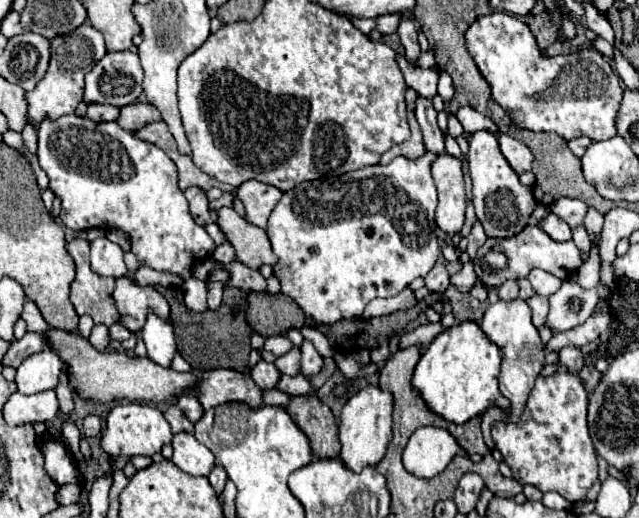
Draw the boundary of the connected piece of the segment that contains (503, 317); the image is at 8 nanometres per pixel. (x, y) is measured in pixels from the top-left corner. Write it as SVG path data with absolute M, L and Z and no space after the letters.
M498 299L496 303L492 303L482 319L482 331L488 335L488 339L492 343L496 343L502 349L502 367L500 367L500 393L510 399L510 409L500 409L500 407L488 407L480 419L482 419L482 433L486 439L486 445L490 449L494 449L492 437L490 437L490 427L494 421L518 421L526 399L534 387L534 379L536 375L542 371L544 367L544 343L540 341L538 329L532 325L530 321L530 307L524 299L512 299L512 301L504 301Z

